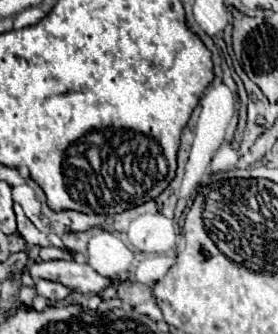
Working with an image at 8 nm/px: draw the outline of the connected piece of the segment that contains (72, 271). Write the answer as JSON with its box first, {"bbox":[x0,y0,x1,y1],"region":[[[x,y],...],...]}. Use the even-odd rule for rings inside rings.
{"bbox":[29,260,113,294],"region":[[[51,260],[51,262],[39,262],[29,268],[31,276],[45,278],[51,282],[61,282],[69,290],[81,292],[81,294],[99,294],[103,288],[113,284],[113,280],[97,274],[89,264],[77,262],[77,260]]]}

